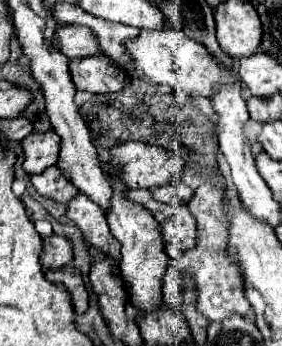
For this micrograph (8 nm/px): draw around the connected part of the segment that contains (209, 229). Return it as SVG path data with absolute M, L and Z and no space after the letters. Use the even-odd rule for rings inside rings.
M205 183L195 189L195 195L187 203L187 207L197 223L197 241L193 249L183 251L177 269L183 277L195 279L195 291L197 291L195 309L211 321L221 321L233 313L251 318L251 307L247 305L247 301L241 299L243 281L239 269L231 265L227 257L227 217L223 207L223 191L219 187L211 187Z

